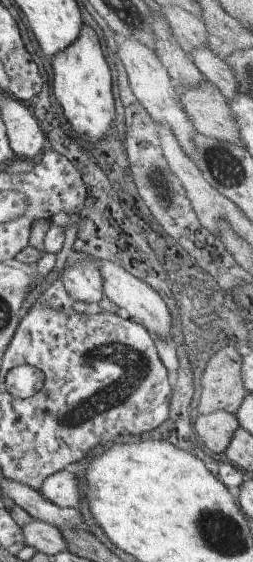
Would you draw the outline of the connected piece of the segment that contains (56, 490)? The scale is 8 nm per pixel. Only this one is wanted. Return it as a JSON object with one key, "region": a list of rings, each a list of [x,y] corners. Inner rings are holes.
{"region":[[[62,469],[48,476],[42,482],[39,492],[46,500],[60,508],[78,508],[80,506],[79,487],[74,473]]]}

